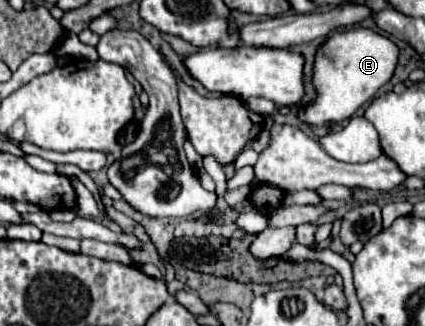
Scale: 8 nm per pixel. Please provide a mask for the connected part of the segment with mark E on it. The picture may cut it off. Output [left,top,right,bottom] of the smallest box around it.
[297,27,399,127]

